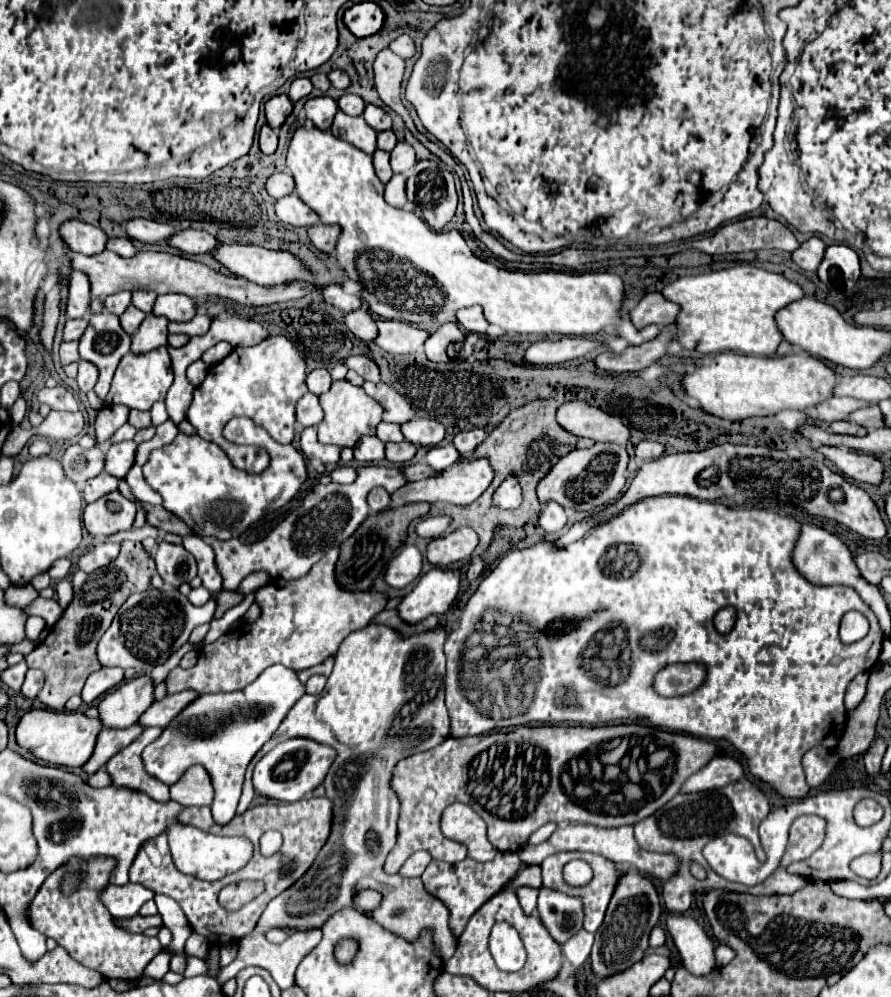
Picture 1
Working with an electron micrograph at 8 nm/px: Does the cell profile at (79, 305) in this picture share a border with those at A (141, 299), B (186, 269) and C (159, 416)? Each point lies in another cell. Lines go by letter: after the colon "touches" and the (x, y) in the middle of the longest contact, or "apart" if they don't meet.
A: apart
B: touches (88, 279)
C: apart

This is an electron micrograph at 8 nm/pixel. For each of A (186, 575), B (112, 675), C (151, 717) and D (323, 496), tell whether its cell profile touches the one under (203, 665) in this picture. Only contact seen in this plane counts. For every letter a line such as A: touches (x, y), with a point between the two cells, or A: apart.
A: apart
B: apart
C: touches (185, 689)
D: touches (310, 568)

